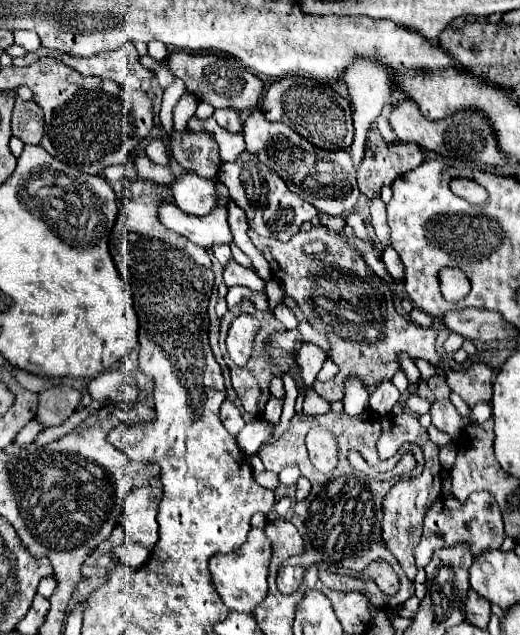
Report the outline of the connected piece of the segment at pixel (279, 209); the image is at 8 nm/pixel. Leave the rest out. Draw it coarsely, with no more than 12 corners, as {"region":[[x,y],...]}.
{"region":[[255,154],[221,164],[251,230],[287,242],[317,212]]}

